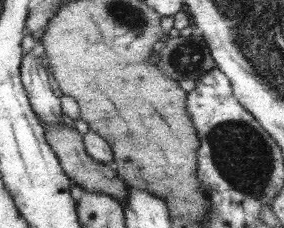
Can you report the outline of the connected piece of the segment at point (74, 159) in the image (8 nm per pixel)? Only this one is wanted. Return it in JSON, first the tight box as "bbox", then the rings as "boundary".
{"bbox":[42,123,129,205],"boundary":[[[42,123],[45,129],[47,143],[53,148],[53,151],[59,158],[63,172],[83,190],[91,192],[103,192],[113,198],[117,198],[121,204],[125,205],[127,196],[129,196],[126,184],[119,178],[112,165],[96,162],[87,154],[84,148],[83,136],[76,128],[67,127],[67,125]]]}

